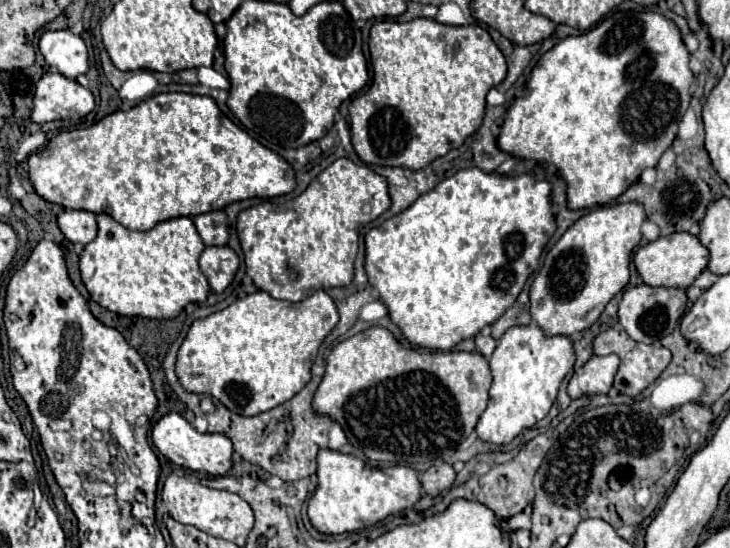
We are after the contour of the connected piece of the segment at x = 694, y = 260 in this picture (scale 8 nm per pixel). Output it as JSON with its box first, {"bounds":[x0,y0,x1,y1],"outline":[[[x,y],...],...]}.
{"bounds":[634,232,708,288],"outline":[[[678,232],[670,236],[662,236],[634,254],[634,264],[644,284],[662,286],[662,288],[688,288],[694,278],[708,266],[708,250],[700,244],[700,240],[688,232]]]}

